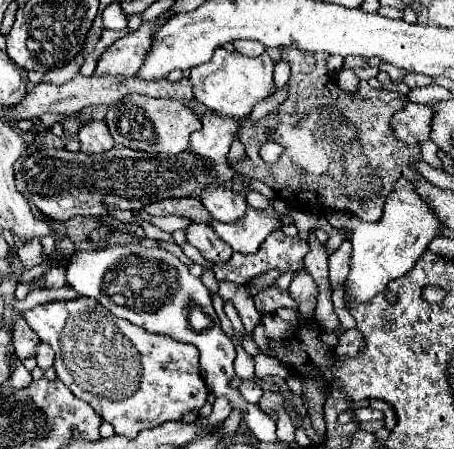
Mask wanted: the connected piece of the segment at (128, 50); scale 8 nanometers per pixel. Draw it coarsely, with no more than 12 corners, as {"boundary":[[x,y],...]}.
{"boundary":[[152,20],[116,40],[94,76],[134,76],[152,48]]}

